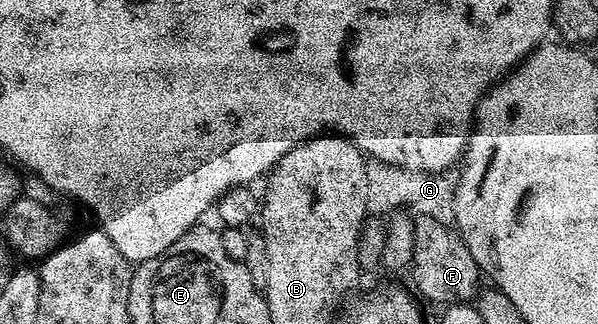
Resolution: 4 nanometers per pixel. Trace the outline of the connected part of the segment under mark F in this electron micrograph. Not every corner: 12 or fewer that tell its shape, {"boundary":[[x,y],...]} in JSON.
{"boundary":[[433,221],[417,226],[417,290],[469,303],[483,274]]}

